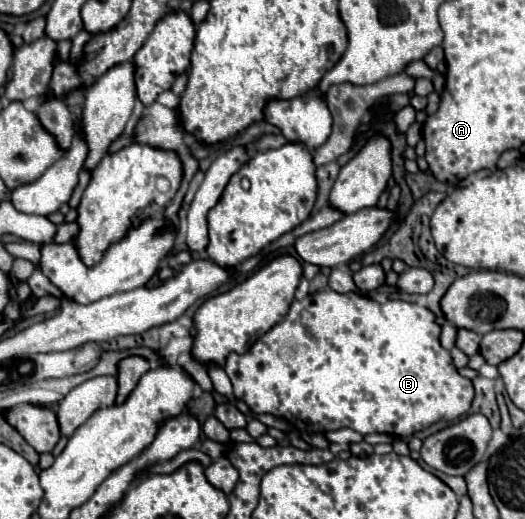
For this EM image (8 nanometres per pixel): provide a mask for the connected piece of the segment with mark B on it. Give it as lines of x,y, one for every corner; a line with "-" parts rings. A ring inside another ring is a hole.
324,289
318,293
308,295
304,301
294,301
290,305
288,315
284,317
284,321
280,321
278,325
274,325
268,333
262,335
262,339
258,339
244,355
238,353
230,353
226,363
224,363
224,371
232,381
234,387
234,395
238,399
242,399
254,413
270,413
274,417
282,417
286,421
290,421
296,429
300,431
316,431
316,433
326,433
326,431
334,431
334,429
342,429
342,427
350,427
362,435
368,433
388,433
388,435
412,435
414,431
426,429
428,425
440,421
440,419
456,419
462,413
466,413
470,409
472,397
474,397
474,389
472,389
472,381
464,379
462,375
458,375
456,367
452,365
450,353
446,349
440,347
440,325
436,323
436,317
432,311
416,305
416,303
406,303
406,301
386,301
386,303
376,303
374,299
368,297
360,297
356,293
336,293
332,289

